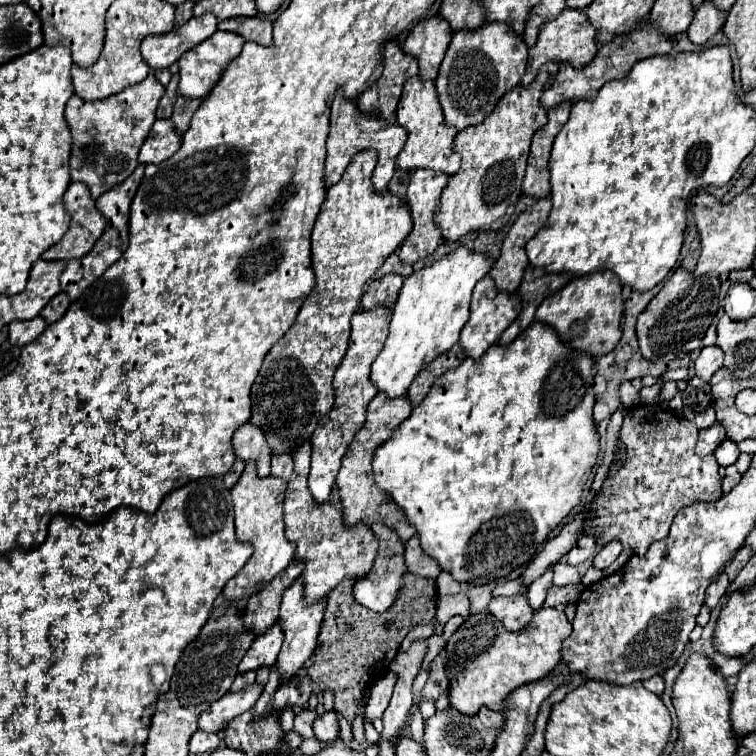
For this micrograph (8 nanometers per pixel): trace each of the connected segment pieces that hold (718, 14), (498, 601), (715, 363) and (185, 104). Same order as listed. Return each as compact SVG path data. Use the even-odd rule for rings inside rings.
M704 2L696 14L694 14L694 20L688 28L688 38L690 42L694 44L706 44L716 32L722 30L726 22L726 12L718 10L714 4L710 2Z
M524 594L518 596L494 596L488 612L494 614L506 630L518 632L526 626L526 622L530 622L530 618L534 616L534 608L530 608L528 598Z
M708 346L708 348L702 348L698 358L696 358L696 364L694 364L694 370L696 370L696 376L700 380L710 380L712 374L722 368L722 362L724 362L724 352L718 348L718 346Z
M178 96L176 104L174 104L174 112L172 112L172 122L178 134L182 134L184 130L188 130L188 124L194 116L194 112L200 106L200 98L186 98L186 96Z

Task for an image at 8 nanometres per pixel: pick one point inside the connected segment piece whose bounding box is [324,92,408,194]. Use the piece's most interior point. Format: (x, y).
(350, 132)

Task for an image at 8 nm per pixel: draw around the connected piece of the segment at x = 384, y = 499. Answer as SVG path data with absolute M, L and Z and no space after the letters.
M378 392L374 400L368 404L366 422L360 428L360 432L354 436L352 444L348 446L348 452L342 458L342 468L336 476L336 486L340 492L342 510L344 510L344 526L354 528L354 524L372 526L374 522L382 522L388 528L394 528L394 532L400 536L404 544L416 534L416 530L408 524L404 512L400 512L400 508L392 502L392 498L386 496L382 490L378 490L372 478L372 456L374 456L374 450L380 444L384 444L392 436L392 432L410 416L410 412L412 412L412 404L408 402L406 396L388 400L382 392Z

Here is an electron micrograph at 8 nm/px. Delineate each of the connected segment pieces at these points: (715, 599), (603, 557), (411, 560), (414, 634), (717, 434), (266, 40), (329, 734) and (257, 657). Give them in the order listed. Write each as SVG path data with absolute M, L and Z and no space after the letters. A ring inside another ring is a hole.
M720 574L720 576L718 576L718 582L712 582L712 584L706 588L706 606L714 608L714 606L720 602L720 598L726 594L728 584L730 584L730 580L726 578L726 574Z
M612 540L612 542L608 542L608 544L606 544L598 554L596 554L592 566L604 570L604 568L608 568L608 566L610 566L618 556L620 556L620 552L622 552L620 542L618 542L618 540Z
M414 536L414 538L406 544L404 560L406 560L406 568L408 568L408 572L412 572L412 574L416 574L416 576L436 578L436 576L442 572L440 566L436 564L436 560L432 560L432 558L428 558L428 556L422 554L418 536Z
M416 626L416 628L406 636L406 640L402 642L400 652L406 652L414 640L424 640L424 638L428 638L430 634L432 634L432 626Z
M714 422L710 428L700 430L698 442L696 442L696 454L698 456L712 454L722 440L726 440L726 432L724 432L724 428L718 422Z
M238 16L238 18L222 20L218 24L218 30L236 32L244 40L252 40L252 42L258 42L262 46L270 46L272 44L272 22L270 20L262 20L258 16L250 16L250 18Z
M324 712L320 714L316 720L314 720L314 732L316 732L316 738L320 742L336 742L338 740L338 716L336 712Z
M274 624L268 632L264 632L262 636L258 636L252 642L250 650L238 664L240 674L244 674L248 670L258 670L262 666L272 666L276 662L280 646L282 646L282 628L278 624Z

